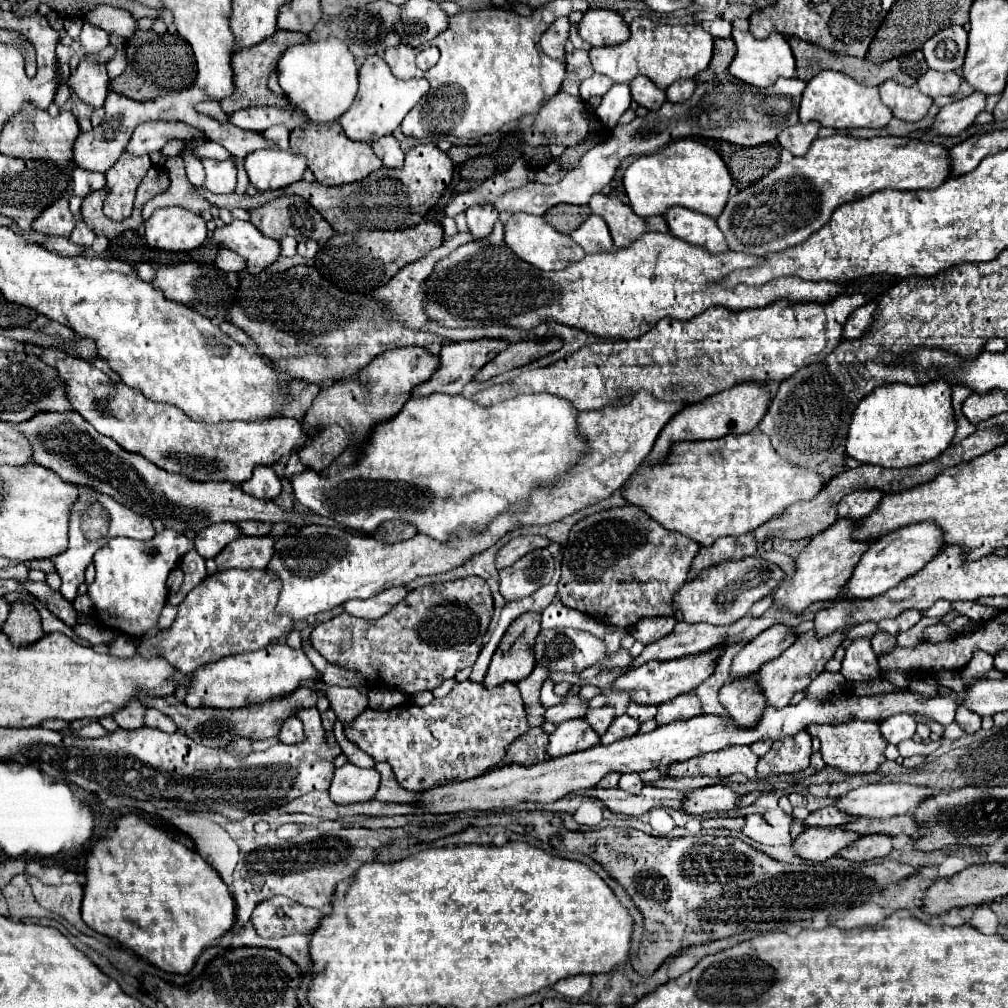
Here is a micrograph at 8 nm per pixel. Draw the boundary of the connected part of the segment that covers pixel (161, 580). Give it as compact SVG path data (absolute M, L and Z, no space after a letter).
M163 529L149 541L115 537L105 547L101 547L93 559L97 575L87 591L93 601L99 625L121 631L135 639L159 637L161 627L157 621L169 595L167 577L189 549L193 549L193 541L175 529Z

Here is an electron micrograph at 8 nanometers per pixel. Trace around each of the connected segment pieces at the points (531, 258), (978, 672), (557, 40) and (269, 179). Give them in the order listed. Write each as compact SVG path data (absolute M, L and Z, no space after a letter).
M513 213L509 221L505 223L505 243L517 257L523 261L535 265L537 269L545 271L561 271L567 269L569 265L581 261L585 257L585 251L569 237L559 231L555 231L551 225L545 223L543 217L539 215L529 215L529 213Z
M975 653L973 655L973 661L961 671L961 679L965 683L965 687L971 687L975 685L977 681L985 679L985 675L995 669L993 667L993 657L989 657L987 653Z
M559 17L555 23L549 25L549 29L541 35L541 49L549 55L549 57L557 57L557 59L565 59L565 41L569 35L569 19L567 17Z
M259 149L245 157L249 181L259 191L273 191L303 179L307 159L303 155L281 149Z

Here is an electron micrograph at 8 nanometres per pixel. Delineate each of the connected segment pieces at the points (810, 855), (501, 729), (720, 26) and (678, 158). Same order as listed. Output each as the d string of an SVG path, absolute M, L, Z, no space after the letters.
M809 827L793 841L793 849L803 859L823 863L855 843L859 837L859 833L847 831L843 827Z
M455 683L453 691L443 699L433 699L429 705L401 705L389 711L365 709L351 725L345 725L345 735L357 747L361 747L375 761L387 761L395 773L401 787L409 791L425 791L435 785L445 785L449 781L473 779L485 769L501 763L507 745L529 729L523 701L515 683L505 683L495 689L485 689L481 683Z
M715 19L715 21L703 21L701 23L703 25L703 29L707 31L707 33L711 33L713 37L723 37L723 39L727 39L727 37L731 37L731 23L729 21L725 21L725 19Z
M677 139L655 153L635 159L625 169L623 185L631 209L639 217L663 215L671 205L681 205L691 211L717 217L725 207L733 179L723 159L713 149L695 139Z

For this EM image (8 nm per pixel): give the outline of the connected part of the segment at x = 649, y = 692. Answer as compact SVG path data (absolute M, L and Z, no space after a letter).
M713 649L711 653L689 655L689 657L681 657L681 659L673 659L673 661L649 661L637 669L631 669L629 673L621 675L613 683L611 691L627 695L629 701L635 701L639 705L661 705L665 701L675 699L677 695L697 689L697 685L701 685L713 673L713 665L715 665L715 659L719 657L719 653L721 653L719 649Z

